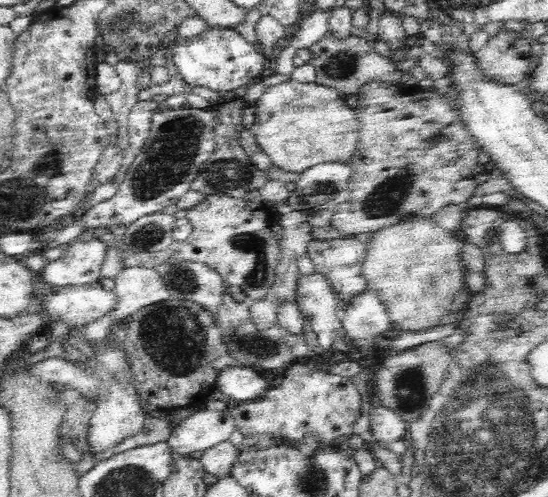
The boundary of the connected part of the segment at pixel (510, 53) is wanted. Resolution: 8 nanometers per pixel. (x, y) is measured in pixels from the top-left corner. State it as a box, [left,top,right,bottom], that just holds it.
[474,28,531,87]

